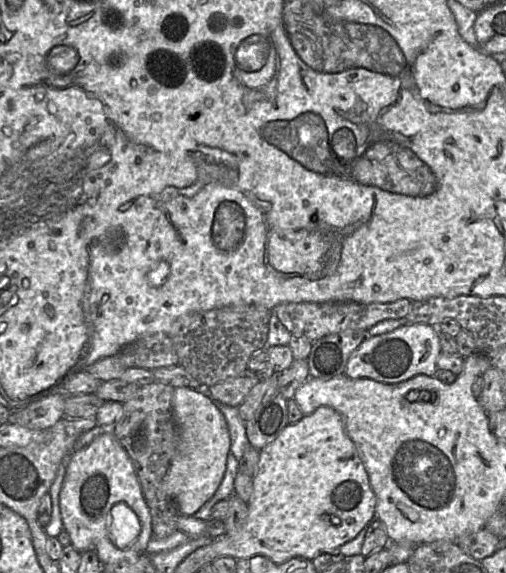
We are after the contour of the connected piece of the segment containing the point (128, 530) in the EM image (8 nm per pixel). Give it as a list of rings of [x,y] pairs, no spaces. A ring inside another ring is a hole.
[[[125,503],[112,506],[107,518],[109,540],[120,549],[134,542],[140,532],[140,524],[136,514]]]

